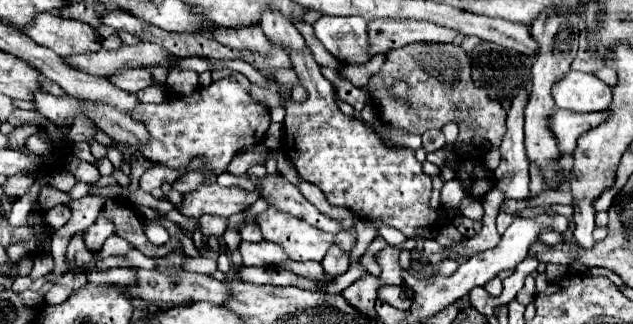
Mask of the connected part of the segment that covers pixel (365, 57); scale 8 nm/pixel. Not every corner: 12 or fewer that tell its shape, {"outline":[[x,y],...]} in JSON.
{"outline":[[320,16],[314,36],[340,62],[370,62],[366,20]]}

